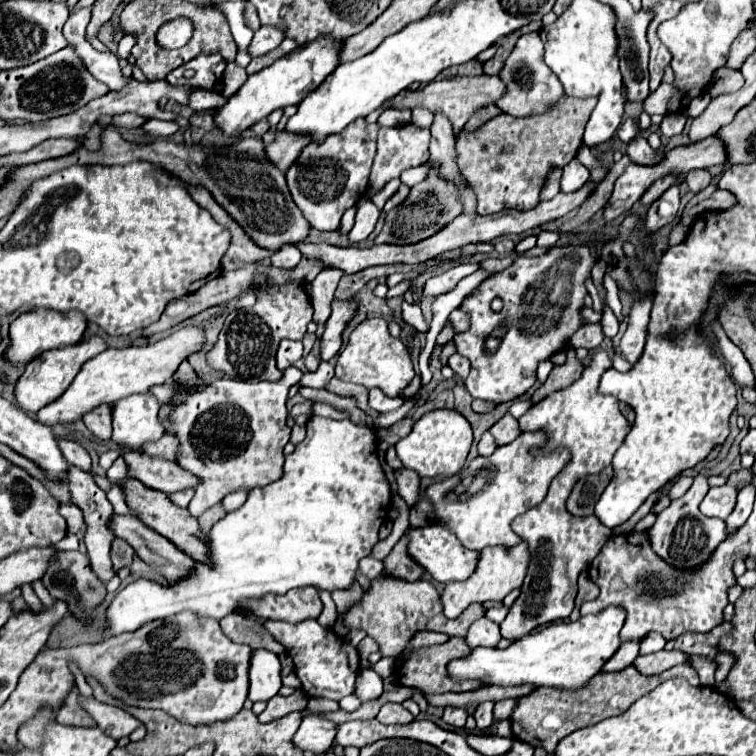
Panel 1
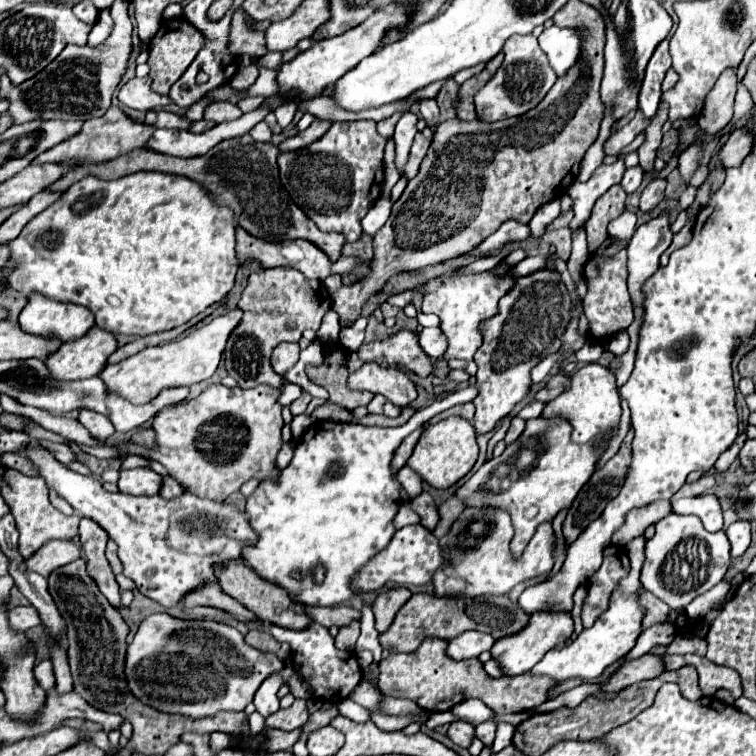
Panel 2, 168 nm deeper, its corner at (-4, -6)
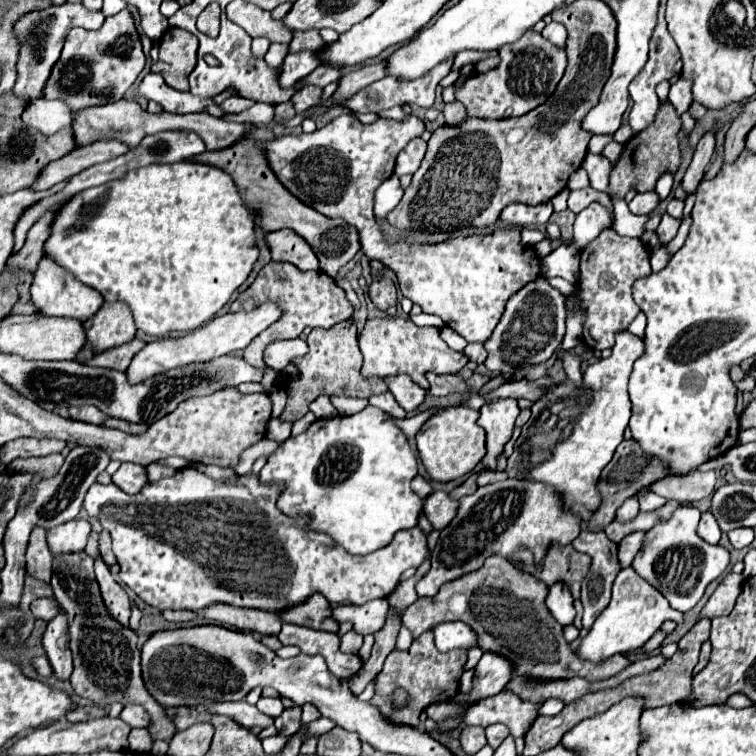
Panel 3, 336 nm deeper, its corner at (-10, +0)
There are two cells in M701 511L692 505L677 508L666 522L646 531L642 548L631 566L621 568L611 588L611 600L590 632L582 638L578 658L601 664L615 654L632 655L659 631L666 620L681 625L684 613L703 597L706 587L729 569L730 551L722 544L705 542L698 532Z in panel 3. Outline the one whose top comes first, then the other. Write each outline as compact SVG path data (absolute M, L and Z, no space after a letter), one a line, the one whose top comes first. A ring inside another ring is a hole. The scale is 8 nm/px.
M692 505L677 508L666 522L646 531L642 548L632 568L668 600L670 607L682 613L692 610L703 597L706 587L729 569L730 551L722 544L705 542L698 532L701 511Z
M632 566L621 568L614 579L608 606L598 615L590 632L582 638L575 653L578 658L592 664L604 663L615 654L632 655L659 631L664 621L672 620L676 622L676 625L681 625L684 622L684 616L684 613L670 607L664 595L641 578Z

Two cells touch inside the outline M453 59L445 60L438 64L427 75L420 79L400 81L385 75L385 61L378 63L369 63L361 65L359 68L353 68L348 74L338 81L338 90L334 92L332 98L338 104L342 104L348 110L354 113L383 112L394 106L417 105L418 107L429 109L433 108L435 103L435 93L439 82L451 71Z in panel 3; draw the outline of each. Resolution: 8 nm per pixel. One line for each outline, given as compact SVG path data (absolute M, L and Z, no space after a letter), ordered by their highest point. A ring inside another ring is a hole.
M453 59L445 60L445 62L438 64L431 72L428 72L427 75L421 76L420 79L416 80L400 81L398 79L393 79L391 76L385 76L373 82L373 84L369 84L364 90L357 92L350 100L343 102L342 106L354 113L379 113L394 106L401 107L404 104L413 104L425 109L433 108L435 93L439 86L439 82L451 71L452 62Z
M385 61L375 64L368 62L368 64L361 65L359 68L353 68L339 79L338 90L334 92L332 98L338 104L342 104L354 97L360 90L364 90L369 84L373 84L373 82L385 76Z

